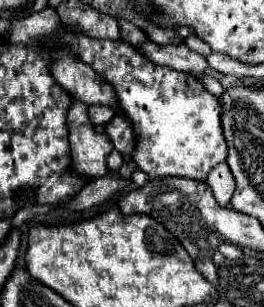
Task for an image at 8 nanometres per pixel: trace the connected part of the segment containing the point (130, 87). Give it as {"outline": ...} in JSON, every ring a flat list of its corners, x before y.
{"outline":[[65,27,65,33,59,37,59,41,65,41,77,57,81,57,87,65,91,65,103,79,107,79,117,95,119,107,127,115,127,119,135,125,137,133,137,149,132,152,132,160,137,163,138,169,147,173,149,179,155,177,189,177,197,181,205,181,207,173,227,157,227,145,221,129,221,109,215,96,203,87,200,80,190,75,190,82,186,82,189,75,184,72,159,67,147,61,147,57,139,55,137,49,129,43,121,41,97,41,89,39,85,35,77,35,71,29]]}

